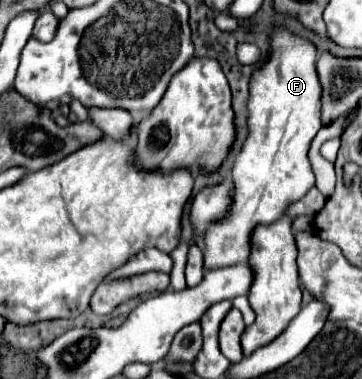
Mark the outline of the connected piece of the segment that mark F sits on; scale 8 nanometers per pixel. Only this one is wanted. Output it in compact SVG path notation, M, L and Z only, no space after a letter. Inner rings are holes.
M277 29L271 37L271 57L261 65L251 77L251 97L249 97L249 139L245 141L231 175L231 207L225 217L213 221L205 233L205 269L221 269L237 265L249 259L251 233L259 225L269 225L287 213L287 205L301 199L313 185L315 175L307 157L311 139L323 127L319 115L319 77L317 77L317 49L307 39L291 35L287 29Z

